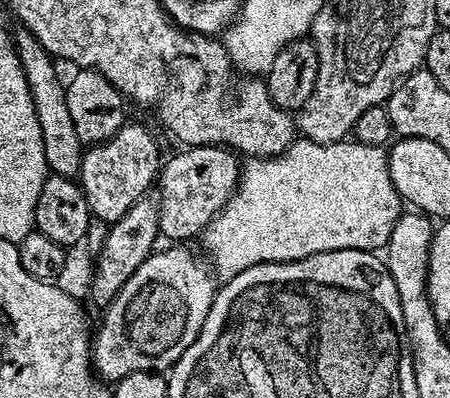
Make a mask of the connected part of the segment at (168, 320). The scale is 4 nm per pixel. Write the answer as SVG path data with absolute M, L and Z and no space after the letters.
M189 246L165 247L169 248L154 251L144 260L104 309L101 329L96 329L91 342L91 359L93 371L106 382L136 372L172 369L183 350L195 342L211 310L215 276L206 261Z

